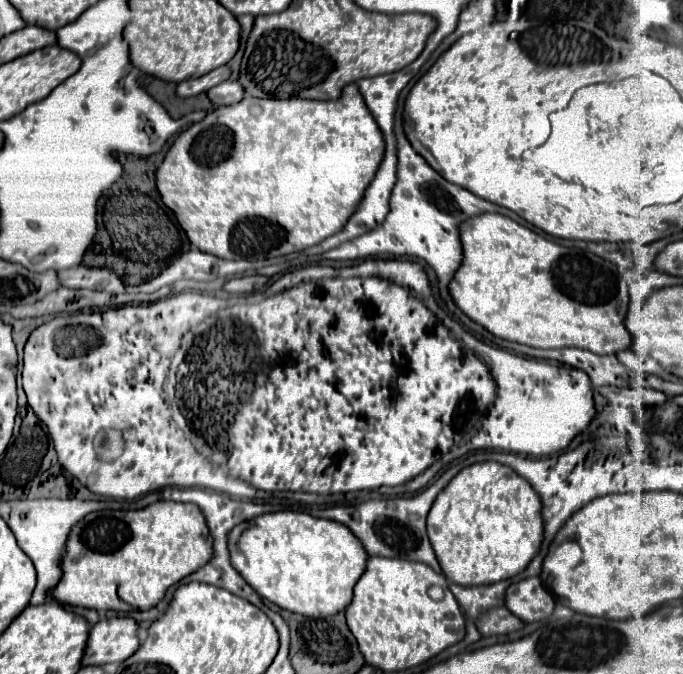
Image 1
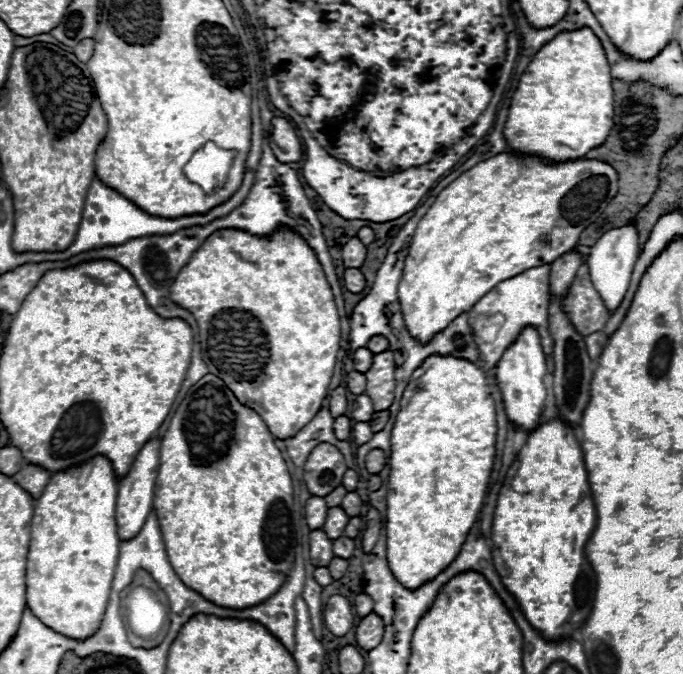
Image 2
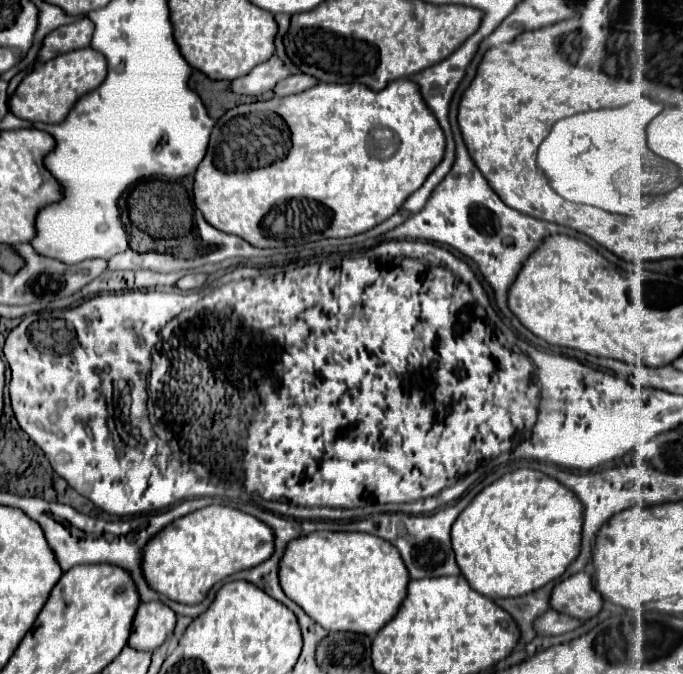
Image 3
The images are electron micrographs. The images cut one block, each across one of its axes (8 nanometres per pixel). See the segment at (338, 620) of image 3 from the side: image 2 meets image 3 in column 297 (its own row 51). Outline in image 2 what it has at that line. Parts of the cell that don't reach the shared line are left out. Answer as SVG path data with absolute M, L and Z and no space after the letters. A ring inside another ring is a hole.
M582 28L576 32L562 32L552 42L544 44L528 64L520 78L520 84L512 96L508 120L504 124L504 140L508 152L536 154L538 158L552 158L552 162L566 162L572 158L584 158L590 150L606 142L614 126L614 94L608 60L600 46L600 40L592 30Z

